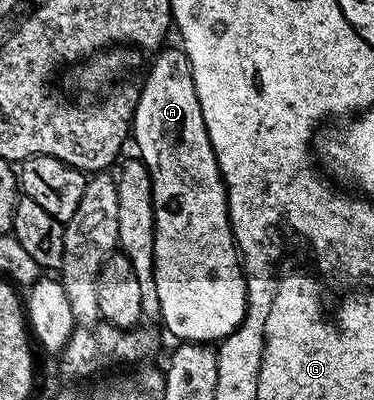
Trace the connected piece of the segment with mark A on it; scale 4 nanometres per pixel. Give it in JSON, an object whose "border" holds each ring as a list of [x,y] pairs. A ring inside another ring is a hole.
{"border":[[[163,48],[154,55],[155,58],[151,62],[151,67],[147,70],[147,79],[144,80],[143,86],[139,90],[139,99],[137,100],[137,108],[135,109],[135,115],[131,121],[131,134],[133,135],[133,146],[139,149],[138,157],[141,161],[147,165],[147,171],[151,173],[151,203],[155,208],[155,295],[159,301],[159,313],[158,317],[163,318],[163,326],[168,330],[169,333],[175,337],[175,340],[179,342],[201,342],[204,344],[219,344],[222,343],[223,339],[229,337],[231,334],[235,333],[243,324],[243,317],[247,315],[247,276],[245,273],[245,267],[241,261],[241,251],[235,241],[235,233],[231,230],[231,212],[227,202],[227,183],[223,180],[223,174],[219,170],[219,161],[217,156],[213,152],[213,144],[209,140],[209,132],[205,128],[205,116],[201,116],[201,100],[197,100],[197,88],[193,84],[193,72],[191,71],[191,65],[187,59],[186,54],[183,53],[182,49],[175,48],[175,50],[167,50],[168,48]]]}

